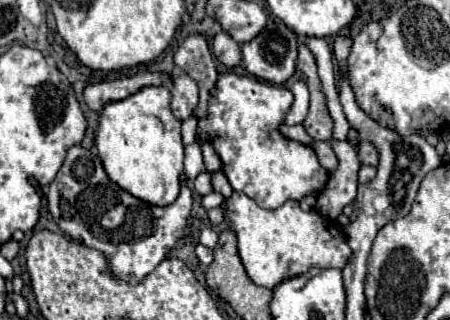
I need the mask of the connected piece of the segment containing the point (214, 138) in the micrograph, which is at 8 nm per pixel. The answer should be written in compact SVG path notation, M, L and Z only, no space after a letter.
M232 71L218 73L218 79L210 91L208 113L204 119L198 119L198 137L208 139L222 159L222 171L228 177L234 191L246 193L260 207L266 207L266 201L300 201L306 195L318 195L328 185L328 171L320 165L312 147L292 141L280 133L280 125L284 123L294 95L284 85L272 85L268 81L260 81L250 75L236 75Z

